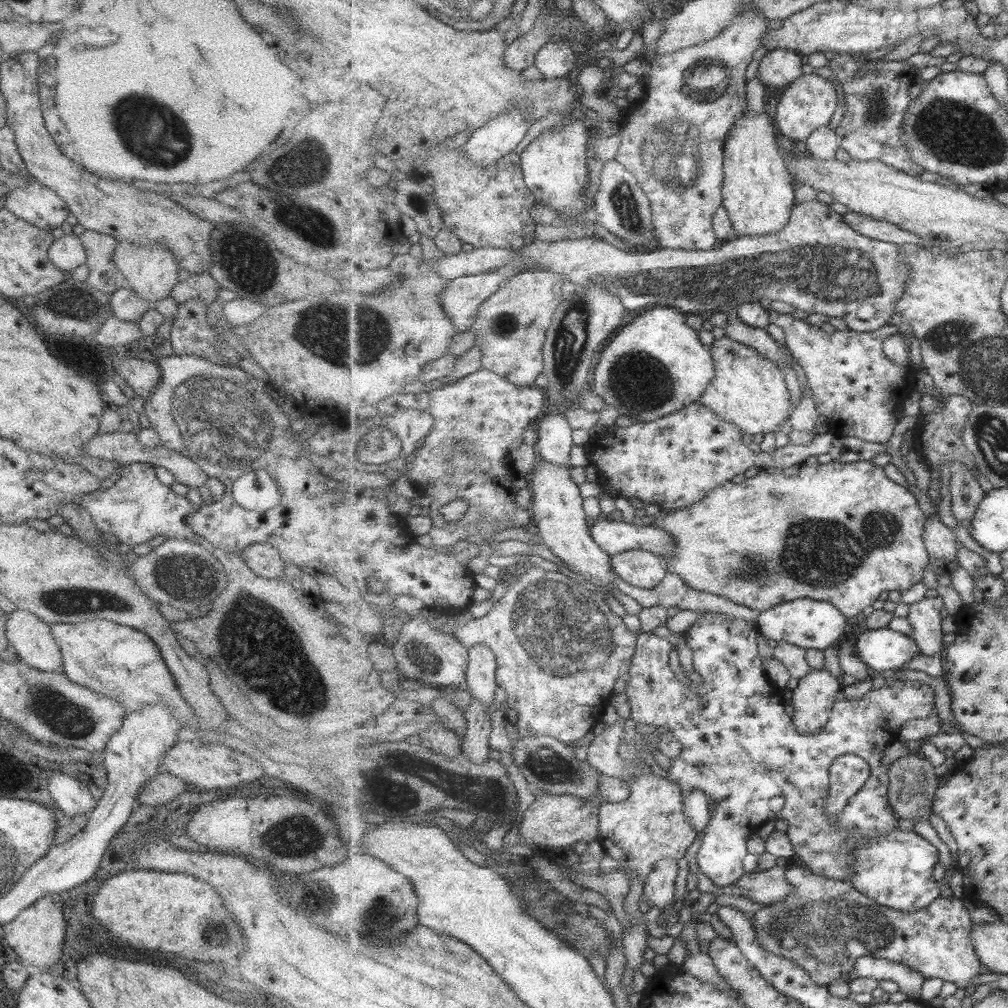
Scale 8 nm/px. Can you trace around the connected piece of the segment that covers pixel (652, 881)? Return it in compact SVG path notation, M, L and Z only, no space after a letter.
M659 860L653 864L653 872L649 874L644 886L643 898L661 911L673 900L676 894L676 880L679 875L679 861Z

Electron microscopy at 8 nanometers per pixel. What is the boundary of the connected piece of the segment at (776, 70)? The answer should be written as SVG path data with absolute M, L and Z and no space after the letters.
M777 49L767 52L758 67L759 80L769 90L785 88L804 75L801 70L804 63L805 56L795 51Z

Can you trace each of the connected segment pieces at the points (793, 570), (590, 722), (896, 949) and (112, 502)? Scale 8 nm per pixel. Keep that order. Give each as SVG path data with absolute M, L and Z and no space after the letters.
M832 460L828 464L817 463L811 466L801 464L785 469L770 467L754 477L745 478L741 483L730 483L716 488L701 502L676 512L673 511L667 517L656 520L650 525L661 528L676 538L678 544L676 553L670 558L665 558L665 565L669 571L679 574L691 588L699 592L710 592L724 596L737 604L748 606L759 612L797 599L820 600L834 604L847 618L853 618L853 616L859 616L867 606L873 606L873 602L881 596L881 592L891 592L891 590L905 592L911 586L919 584L923 578L925 566L932 561L927 548L925 548L925 524L915 524L915 508L907 508L907 502L903 504L901 496L905 490L899 490L899 488L901 488L899 484L885 476L883 466L877 466L870 461L843 463Z
M519 562L505 571L503 576L497 579L497 586L490 591L491 597L489 600L497 602L489 614L481 618L472 618L469 622L459 627L455 619L455 614L444 613L442 617L447 619L445 626L454 628L455 632L452 631L451 634L455 635L468 649L474 644L481 643L489 646L489 648L493 650L498 664L496 682L499 687L502 687L507 692L508 708L513 708L518 715L516 725L521 737L529 736L530 734L546 734L547 736L553 736L553 738L558 738L565 744L573 746L576 742L579 742L579 740L583 740L589 732L592 732L595 724L602 721L605 709L611 704L611 698L613 698L613 690L615 690L617 680L619 680L619 678L625 678L628 674L627 672L629 672L629 666L631 666L632 660L637 652L636 648L638 647L638 637L640 634L632 631L624 623L623 617L615 614L615 608L611 608L611 604L605 604L603 595L593 593L583 585L574 582L571 577L568 577L567 571L547 571L541 567L534 567L530 562Z
M799 861L788 863L787 879L789 879L789 882L792 884L791 886L795 886L795 891L793 891L793 893L791 893L791 895L789 895L788 898L784 898L781 902L776 902L775 904L760 904L761 909L754 914L754 916L755 916L754 929L757 932L757 938L759 939L759 942L769 952L772 952L774 955L777 955L777 956L780 956L780 957L783 957L783 958L791 959L793 962L796 962L799 966L802 966L803 968L806 968L807 972L811 973L811 976L813 977L813 980L817 984L827 985L827 984L831 984L831 982L833 982L833 980L841 980L841 979L849 982L848 974L854 969L854 966L857 964L857 961L861 957L870 957L870 958L875 958L875 959L887 959L887 960L890 960L893 963L900 962L901 964L905 964L905 966L910 966L911 968L915 969L916 971L919 971L927 979L942 978L943 980L946 980L947 982L952 982L955 985L957 985L957 987L959 986L963 989L967 988L967 986L969 986L969 984L972 984L973 986L976 986L973 983L971 983L971 980L973 980L973 978L975 978L975 976L977 976L979 974L979 970L981 970L982 961L979 958L978 952L975 950L975 946L974 946L973 942L971 942L971 933L973 933L974 923L971 922L971 916L969 916L969 910L967 910L967 908L965 908L965 906L963 906L963 900L958 900L958 899L955 899L955 898L941 898L940 897L938 900L935 900L934 903L929 905L929 907L923 909L923 911L917 911L915 913L909 913L909 912L902 912L902 911L899 911L899 910L895 910L893 908L885 907L881 904L877 904L877 903L875 903L875 900L869 899L869 897L863 895L863 893L859 892L859 890L853 888L853 884L851 884L851 882L843 881L843 880L833 880L833 878L825 878L825 876L818 876L815 873L813 873L810 869L805 867Z
M137 462L121 466L120 475L111 487L84 494L79 505L89 513L97 530L117 537L119 542L130 547L137 544L141 546L157 535L196 542L195 533L189 529L188 518L195 514L197 504L191 503L183 495L173 493L169 486L160 483L153 469L147 463Z

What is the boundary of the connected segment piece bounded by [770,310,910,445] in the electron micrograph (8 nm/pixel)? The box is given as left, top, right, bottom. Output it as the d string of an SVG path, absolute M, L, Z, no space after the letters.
M775 310L770 311L770 322L782 328L785 336L786 346L789 348L796 362L802 367L808 380L808 385L813 389L815 403L819 413L828 419L829 432L837 437L851 436L883 444L893 438L893 430L897 424L897 417L893 410L901 405L901 380L909 374L907 366L899 366L886 355L883 343L899 333L897 325L887 323L885 326L871 332L835 331L828 334L820 327L808 324L805 319L797 319L791 313L782 314Z

